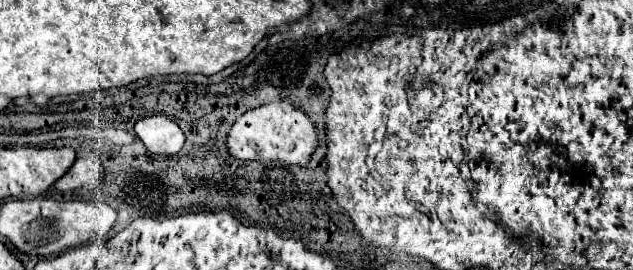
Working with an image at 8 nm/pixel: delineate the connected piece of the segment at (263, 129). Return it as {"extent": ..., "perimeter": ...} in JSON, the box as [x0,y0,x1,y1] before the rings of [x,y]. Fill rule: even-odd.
{"extent":[227,102,317,166],"perimeter":[[[271,102],[255,110],[247,110],[235,120],[227,134],[227,152],[241,162],[285,162],[305,166],[317,146],[313,122],[289,102]]]}

